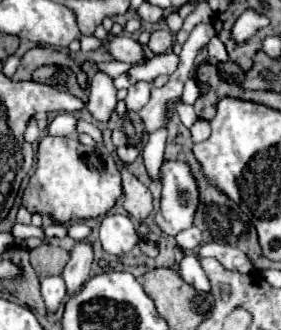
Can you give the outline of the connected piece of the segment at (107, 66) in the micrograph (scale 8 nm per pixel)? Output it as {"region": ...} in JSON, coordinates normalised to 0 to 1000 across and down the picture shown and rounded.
{"region":[[[349,188],[342,200],[349,200],[349,212],[377,218],[391,236],[420,236],[420,230],[441,224],[463,200],[484,200],[484,194],[456,194],[456,188]]]}

